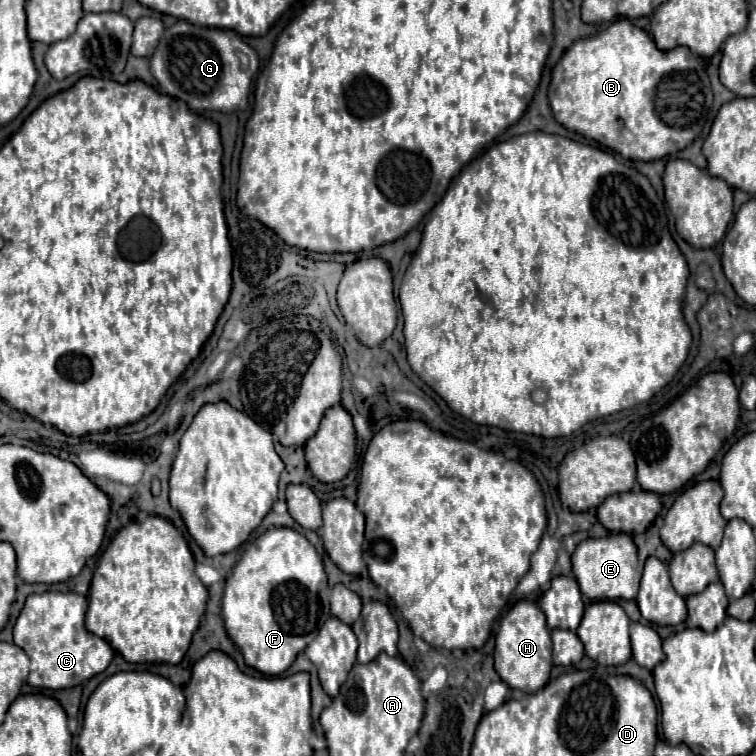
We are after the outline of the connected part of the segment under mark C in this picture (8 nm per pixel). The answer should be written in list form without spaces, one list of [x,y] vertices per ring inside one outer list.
[[[47,591],[27,597],[13,627],[13,641],[25,649],[31,659],[31,671],[27,677],[29,685],[39,689],[67,689],[105,671],[113,657],[113,649],[107,641],[85,629],[85,611],[87,597],[71,591]]]

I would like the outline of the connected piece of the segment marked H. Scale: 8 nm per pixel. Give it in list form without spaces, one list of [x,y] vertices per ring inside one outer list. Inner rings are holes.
[[[523,599],[503,617],[495,637],[495,669],[513,689],[535,693],[545,687],[551,673],[551,631],[537,603]]]

